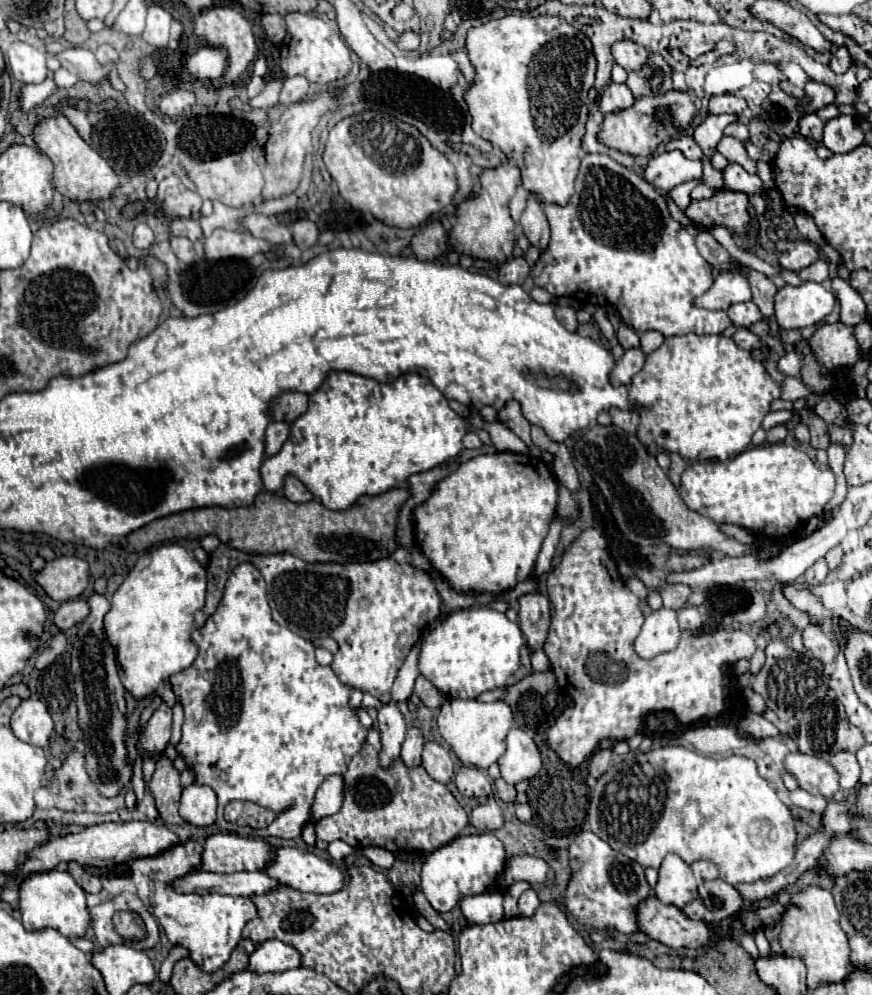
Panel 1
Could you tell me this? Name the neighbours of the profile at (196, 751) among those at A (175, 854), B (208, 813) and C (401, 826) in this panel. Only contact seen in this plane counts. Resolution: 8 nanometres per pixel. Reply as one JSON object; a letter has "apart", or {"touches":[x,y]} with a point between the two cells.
{"A":"apart","B":{"touches":[214,794]},"C":{"touches":[357,752]}}

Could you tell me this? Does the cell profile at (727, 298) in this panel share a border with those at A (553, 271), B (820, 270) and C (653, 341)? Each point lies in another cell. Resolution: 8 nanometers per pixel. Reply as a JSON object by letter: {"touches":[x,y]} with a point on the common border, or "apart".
{"A":{"touches":[704,307]},"B":"apart","C":"apart"}

